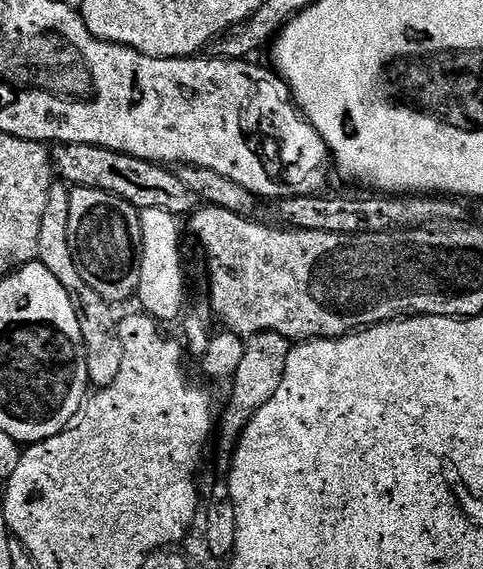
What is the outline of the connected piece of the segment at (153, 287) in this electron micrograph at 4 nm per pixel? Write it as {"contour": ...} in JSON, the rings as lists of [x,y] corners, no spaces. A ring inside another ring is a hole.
{"contour":[[[142,210],[139,214],[143,253],[138,307],[160,322],[178,321],[185,312],[183,303],[187,300],[187,276],[183,273],[183,232],[179,224],[180,217],[169,214],[169,210]]]}

